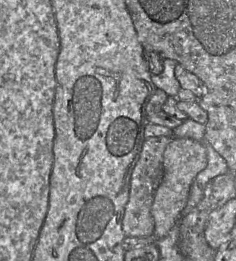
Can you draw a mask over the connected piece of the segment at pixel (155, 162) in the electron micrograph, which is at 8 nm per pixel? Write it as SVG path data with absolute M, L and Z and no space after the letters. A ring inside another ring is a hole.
M154 136L143 141L140 158L131 174L129 199L122 221L122 229L126 237L148 237L154 234L151 206L164 174L163 153L171 140L169 136Z

